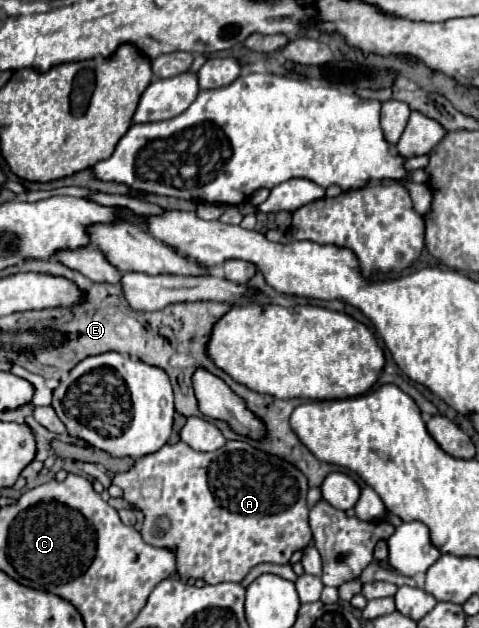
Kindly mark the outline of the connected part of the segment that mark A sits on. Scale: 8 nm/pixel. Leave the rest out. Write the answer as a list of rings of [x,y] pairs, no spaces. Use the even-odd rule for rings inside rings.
[[[231,439],[225,443],[223,449],[215,453],[199,453],[193,451],[187,443],[179,441],[175,445],[165,445],[155,453],[149,453],[135,461],[135,465],[113,477],[113,483],[123,489],[123,499],[133,503],[137,509],[143,511],[143,541],[153,547],[163,547],[175,553],[177,573],[183,577],[203,579],[205,583],[221,583],[221,581],[235,581],[241,583],[247,573],[263,563],[289,563],[295,551],[305,549],[311,545],[311,529],[309,529],[309,507],[307,507],[307,477],[291,463],[281,457],[269,455],[247,441]],[[237,467],[239,477],[229,469]],[[289,479],[289,487],[283,491],[285,481]],[[157,515],[167,515],[171,519],[171,529],[163,537],[153,537],[151,527]]]

